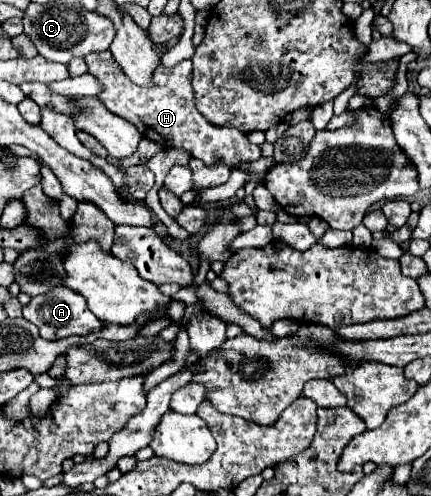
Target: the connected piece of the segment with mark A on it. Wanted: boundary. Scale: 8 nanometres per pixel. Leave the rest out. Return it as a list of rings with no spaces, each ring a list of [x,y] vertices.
[[[54,287],[44,295],[32,297],[30,303],[24,307],[24,319],[34,323],[44,339],[54,339],[54,341],[70,335],[84,335],[102,325],[102,321],[88,309],[86,301],[78,293],[72,293],[66,287]]]

